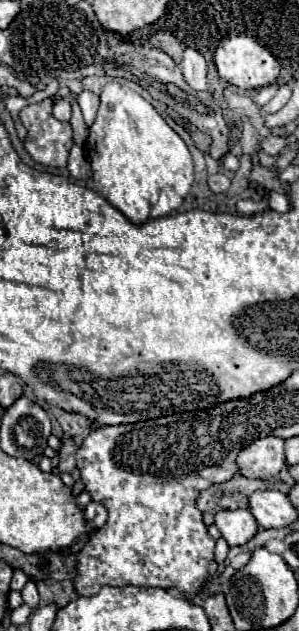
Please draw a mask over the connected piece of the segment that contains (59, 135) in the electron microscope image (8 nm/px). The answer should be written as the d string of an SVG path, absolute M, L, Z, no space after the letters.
M46 98L38 104L28 104L20 110L18 116L28 132L24 140L24 150L34 158L34 162L52 168L62 168L66 166L68 152L74 142L70 124L60 122L52 116L54 102L54 98Z

